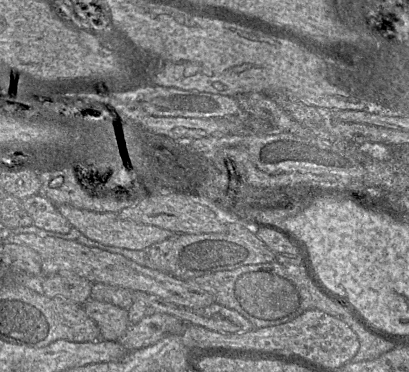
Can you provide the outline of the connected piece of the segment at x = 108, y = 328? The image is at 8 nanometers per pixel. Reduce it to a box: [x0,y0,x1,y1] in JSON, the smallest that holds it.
[83,298,129,341]

